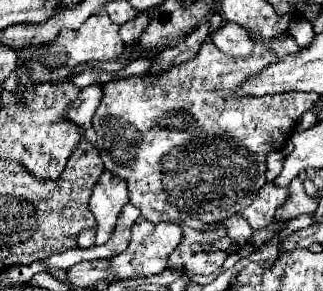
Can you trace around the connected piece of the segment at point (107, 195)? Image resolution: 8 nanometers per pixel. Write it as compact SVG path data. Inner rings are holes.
M105 171L91 195L89 201L89 209L95 215L97 221L97 239L95 245L103 245L109 241L113 229L115 229L115 221L117 215L121 213L123 205L129 203L129 193L127 193L127 183L125 179Z

